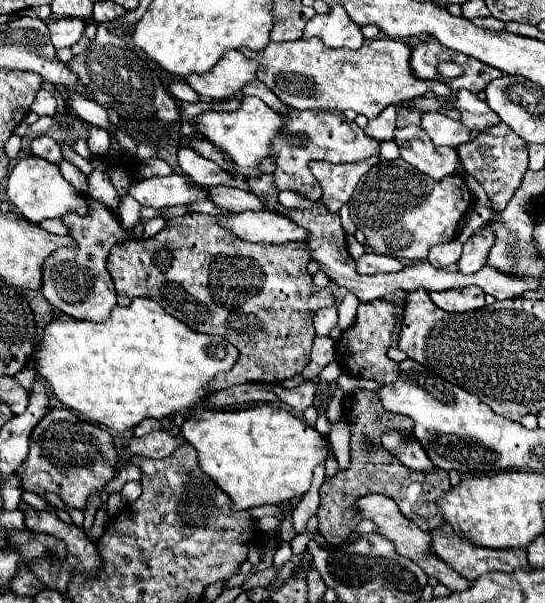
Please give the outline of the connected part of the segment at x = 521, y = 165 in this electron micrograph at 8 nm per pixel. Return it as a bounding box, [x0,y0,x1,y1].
[457,123,527,209]

